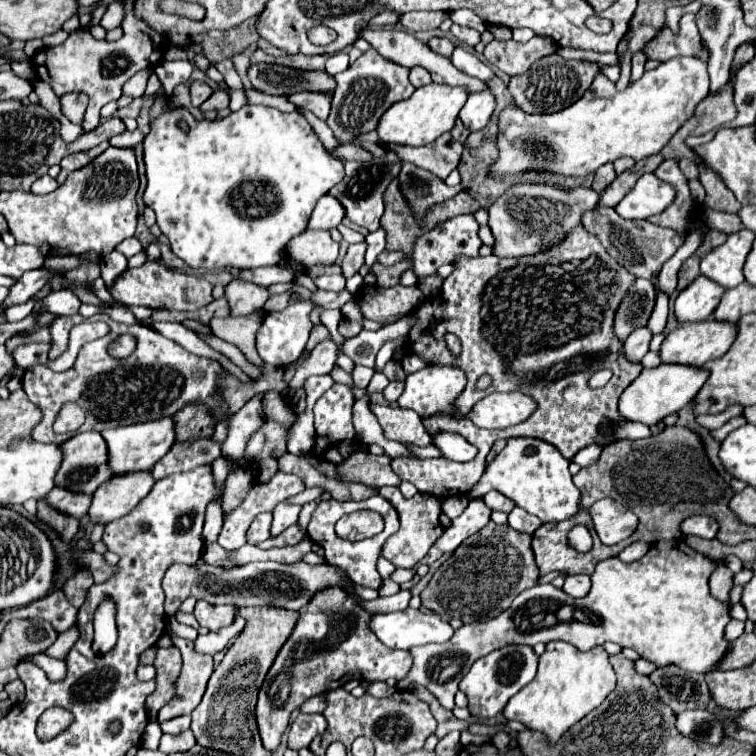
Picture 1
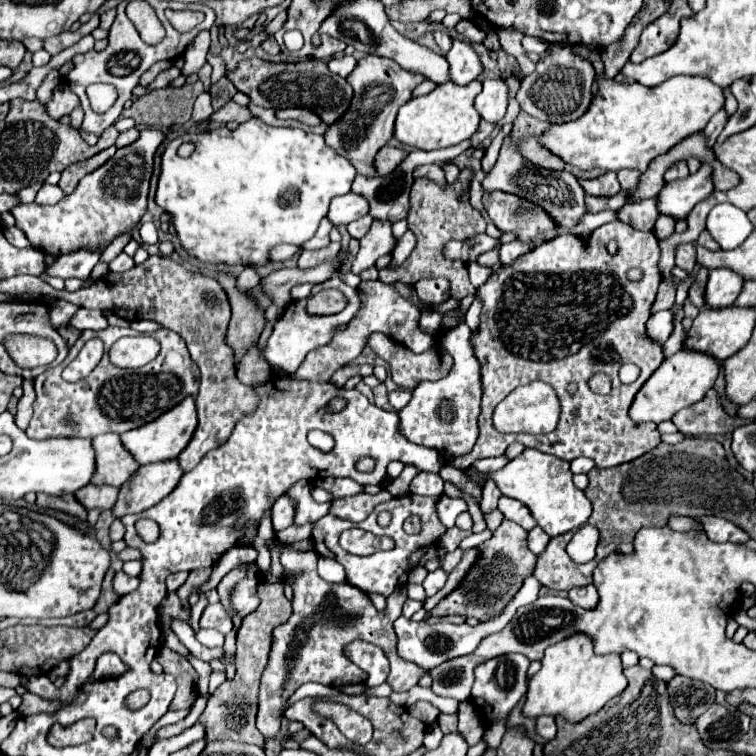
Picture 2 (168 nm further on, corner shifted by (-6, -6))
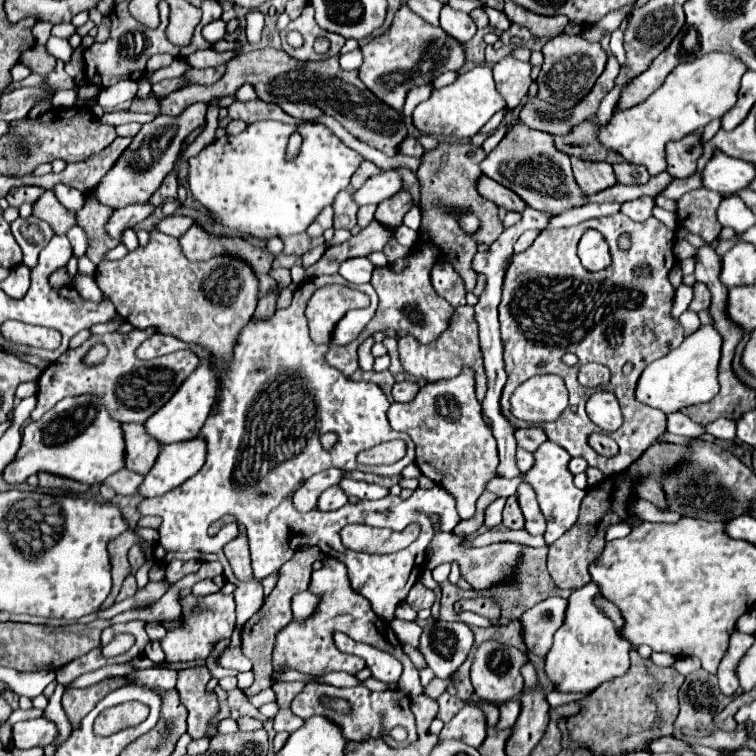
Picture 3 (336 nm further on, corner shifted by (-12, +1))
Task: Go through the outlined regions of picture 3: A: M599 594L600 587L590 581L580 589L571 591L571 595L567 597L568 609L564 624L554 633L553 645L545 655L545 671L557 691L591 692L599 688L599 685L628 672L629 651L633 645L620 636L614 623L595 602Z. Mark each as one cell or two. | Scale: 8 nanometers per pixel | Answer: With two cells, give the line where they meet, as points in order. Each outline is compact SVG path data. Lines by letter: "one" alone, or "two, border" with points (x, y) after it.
A: one

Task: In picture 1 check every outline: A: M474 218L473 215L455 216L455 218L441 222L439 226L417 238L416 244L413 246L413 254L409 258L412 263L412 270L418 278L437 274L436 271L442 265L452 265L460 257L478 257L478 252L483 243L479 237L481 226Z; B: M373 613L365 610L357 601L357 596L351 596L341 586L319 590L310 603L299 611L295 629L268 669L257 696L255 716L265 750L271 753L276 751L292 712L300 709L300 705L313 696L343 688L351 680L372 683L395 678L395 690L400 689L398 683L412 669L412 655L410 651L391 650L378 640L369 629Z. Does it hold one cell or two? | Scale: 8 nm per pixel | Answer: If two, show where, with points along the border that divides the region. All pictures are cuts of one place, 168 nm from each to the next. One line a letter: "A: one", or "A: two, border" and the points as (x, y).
A: one
B: one

